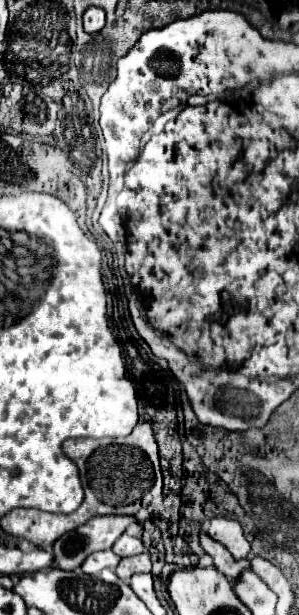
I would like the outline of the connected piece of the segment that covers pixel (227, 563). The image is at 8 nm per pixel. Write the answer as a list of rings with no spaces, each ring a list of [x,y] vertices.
[[[201,530],[201,536],[199,536],[199,538],[201,538],[203,550],[213,558],[215,568],[217,568],[221,574],[225,574],[225,576],[231,580],[231,584],[235,584],[235,580],[241,576],[243,570],[249,570],[249,568],[251,568],[251,560],[249,560],[249,558],[245,558],[245,560],[235,560],[223,544],[211,540],[203,530]]]

